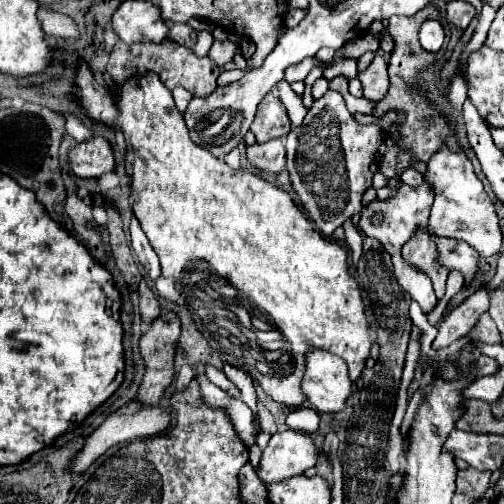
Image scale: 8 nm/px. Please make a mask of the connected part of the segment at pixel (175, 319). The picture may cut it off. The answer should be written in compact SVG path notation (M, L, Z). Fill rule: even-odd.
M172 311L152 321L150 329L140 337L140 353L146 361L146 375L138 389L138 397L144 403L158 403L164 391L170 387L172 377L174 377L174 357L176 357L178 339L180 339L180 317Z

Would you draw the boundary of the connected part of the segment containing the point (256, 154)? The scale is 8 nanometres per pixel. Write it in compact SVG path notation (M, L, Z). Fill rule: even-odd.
M274 139L270 143L256 143L252 147L248 147L248 161L270 175L280 175L282 171L286 171L286 151L284 151L284 143L280 139Z

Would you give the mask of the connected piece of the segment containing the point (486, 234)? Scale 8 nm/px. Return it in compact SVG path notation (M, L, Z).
M440 147L426 163L424 181L428 181L432 185L432 193L434 193L434 203L432 203L430 219L428 219L430 235L462 239L472 249L476 249L480 257L494 255L500 251L502 233L500 233L494 203L486 195L482 181L476 177L474 167L464 151L454 153L446 147Z

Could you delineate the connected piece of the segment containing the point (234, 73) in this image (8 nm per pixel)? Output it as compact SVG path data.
M232 69L232 71L222 71L220 75L218 75L218 87L224 87L224 85L230 85L230 83L234 83L234 81L238 81L238 79L242 79L242 75L246 75L246 71L240 71L240 69Z

